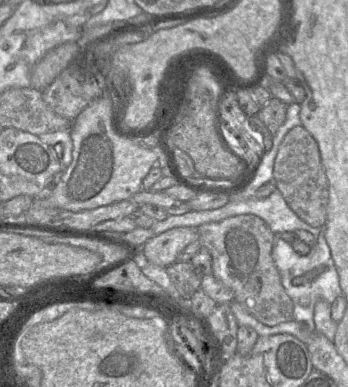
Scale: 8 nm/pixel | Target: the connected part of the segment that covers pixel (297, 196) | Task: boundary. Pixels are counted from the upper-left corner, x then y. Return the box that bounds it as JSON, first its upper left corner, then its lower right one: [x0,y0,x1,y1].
[273,125,329,227]

